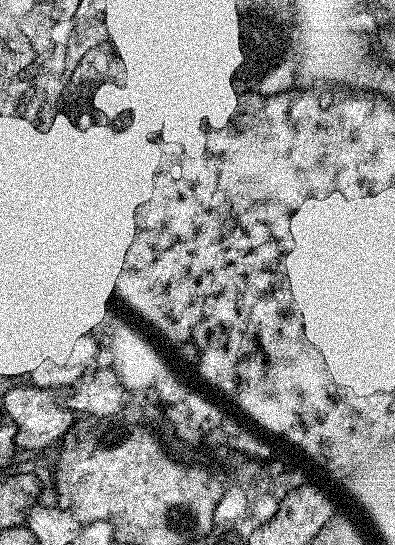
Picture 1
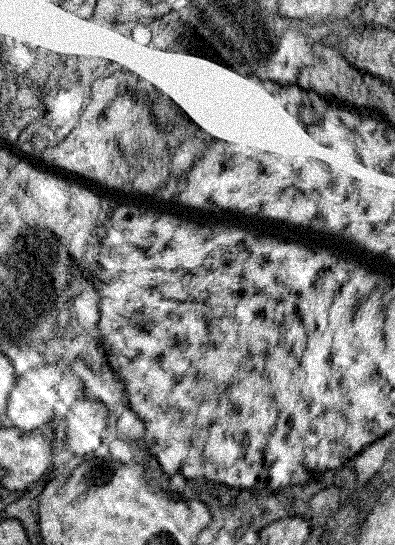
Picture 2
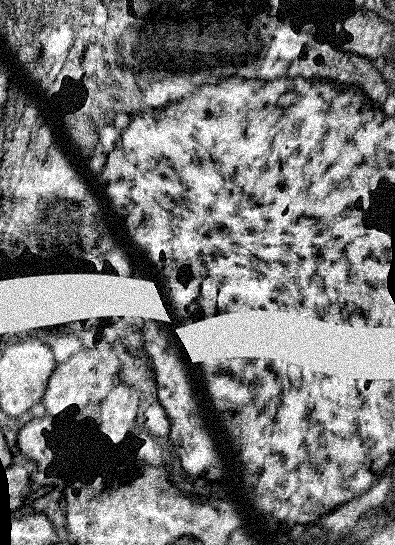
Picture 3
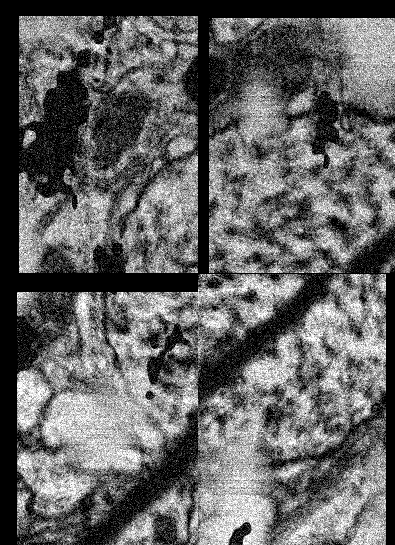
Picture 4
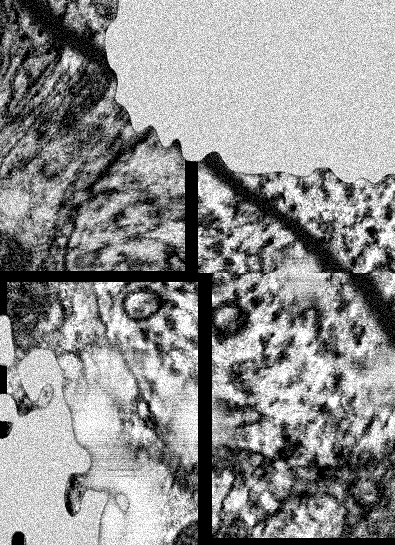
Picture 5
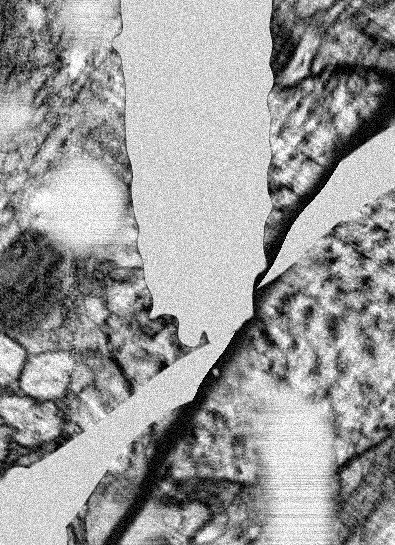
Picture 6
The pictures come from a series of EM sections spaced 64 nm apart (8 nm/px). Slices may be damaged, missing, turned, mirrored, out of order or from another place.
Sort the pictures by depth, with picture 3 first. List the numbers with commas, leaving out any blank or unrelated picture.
3, 2, 6, 5, 1, 4

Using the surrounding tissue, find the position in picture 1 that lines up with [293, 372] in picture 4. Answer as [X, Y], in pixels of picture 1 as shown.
[294, 417]

